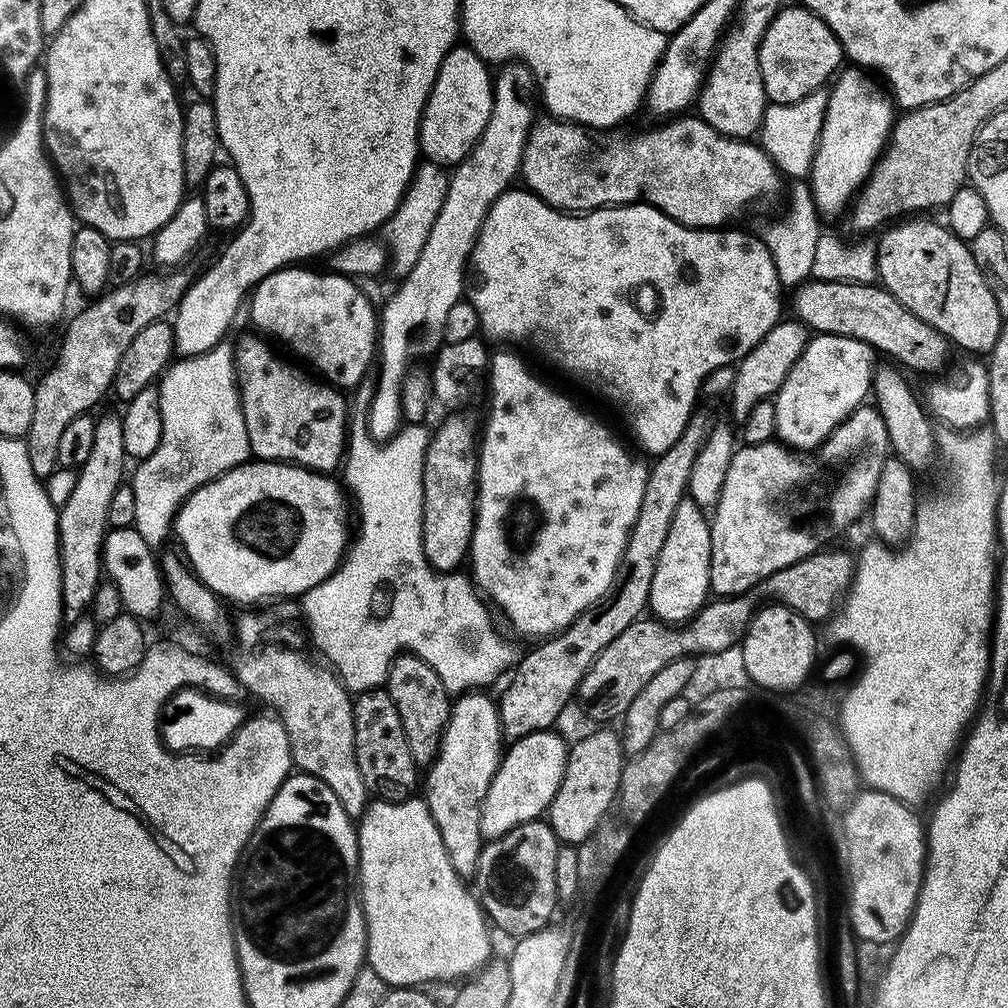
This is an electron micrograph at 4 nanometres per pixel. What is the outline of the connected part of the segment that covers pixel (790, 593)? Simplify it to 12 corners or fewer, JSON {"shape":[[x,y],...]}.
{"shape":[[821,550],[758,585],[768,602],[827,621],[852,587],[853,553]]}

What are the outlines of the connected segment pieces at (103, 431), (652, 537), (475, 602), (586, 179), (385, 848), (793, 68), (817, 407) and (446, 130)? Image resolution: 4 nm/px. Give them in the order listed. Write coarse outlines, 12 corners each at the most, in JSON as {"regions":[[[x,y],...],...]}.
{"regions":[[[119,415],[99,417],[58,508],[63,623],[102,582],[107,512],[128,460]],[[717,423],[651,461],[608,595],[515,661],[509,741],[549,731],[594,658],[645,615],[658,554]],[[423,423],[368,429],[342,480],[360,529],[302,597],[352,694],[415,654],[450,694],[513,667],[473,581],[422,550]],[[696,114],[604,145],[533,123],[520,170],[562,212],[652,204],[720,230],[782,174]],[[423,799],[359,817],[367,967],[392,988],[493,959]],[[785,6],[760,43],[764,93],[798,102],[837,75],[838,38]],[[813,335],[776,391],[776,436],[828,439],[869,399],[874,349]],[[446,54],[420,119],[420,155],[455,166],[492,117],[489,65]]]}

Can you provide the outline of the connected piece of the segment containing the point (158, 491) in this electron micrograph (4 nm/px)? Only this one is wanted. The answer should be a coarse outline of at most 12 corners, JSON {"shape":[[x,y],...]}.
{"shape":[[221,342],[160,377],[162,442],[135,465],[134,527],[160,550],[191,492],[250,456]]}

